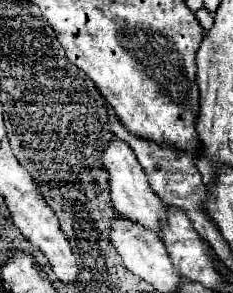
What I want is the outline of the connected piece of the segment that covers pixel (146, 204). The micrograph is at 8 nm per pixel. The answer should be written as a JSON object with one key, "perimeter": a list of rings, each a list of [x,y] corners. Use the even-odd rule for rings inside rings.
{"perimeter":[[[115,138],[109,142],[109,146],[103,152],[103,164],[109,174],[107,180],[109,180],[109,196],[111,196],[113,208],[119,214],[125,214],[127,218],[145,222],[145,226],[153,226],[153,230],[161,234],[161,218],[165,216],[165,204],[153,190],[149,190],[149,182],[145,182],[145,170],[137,166],[137,158],[133,150],[123,140]]]}

